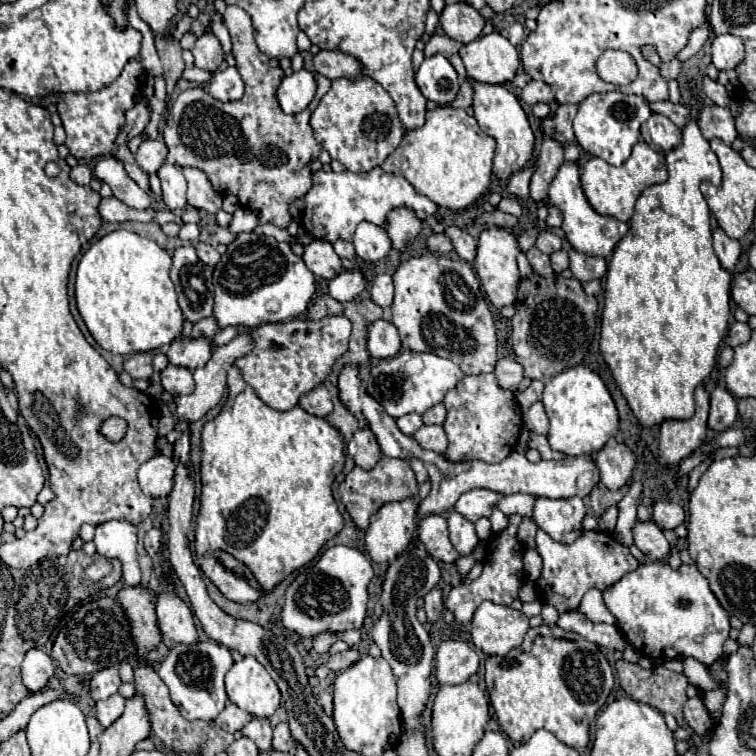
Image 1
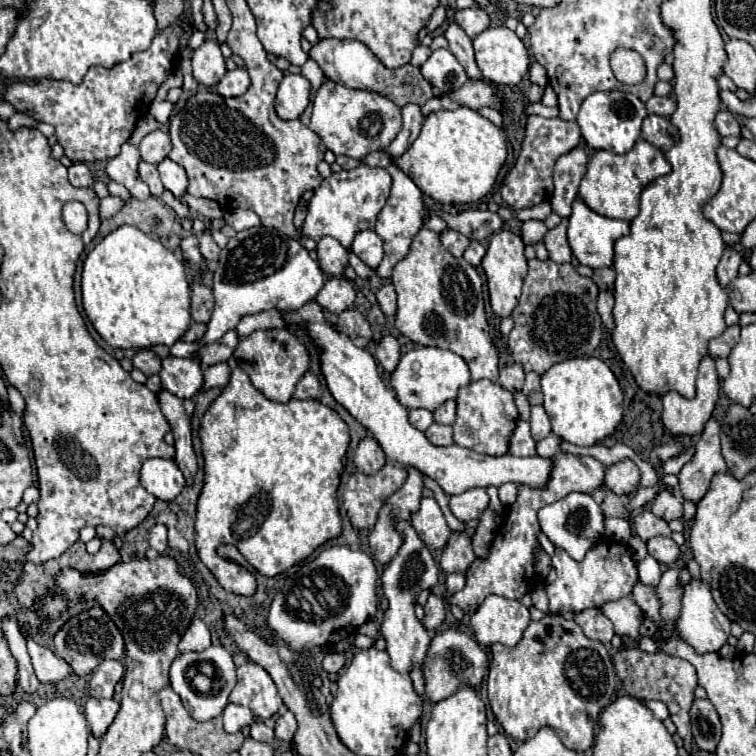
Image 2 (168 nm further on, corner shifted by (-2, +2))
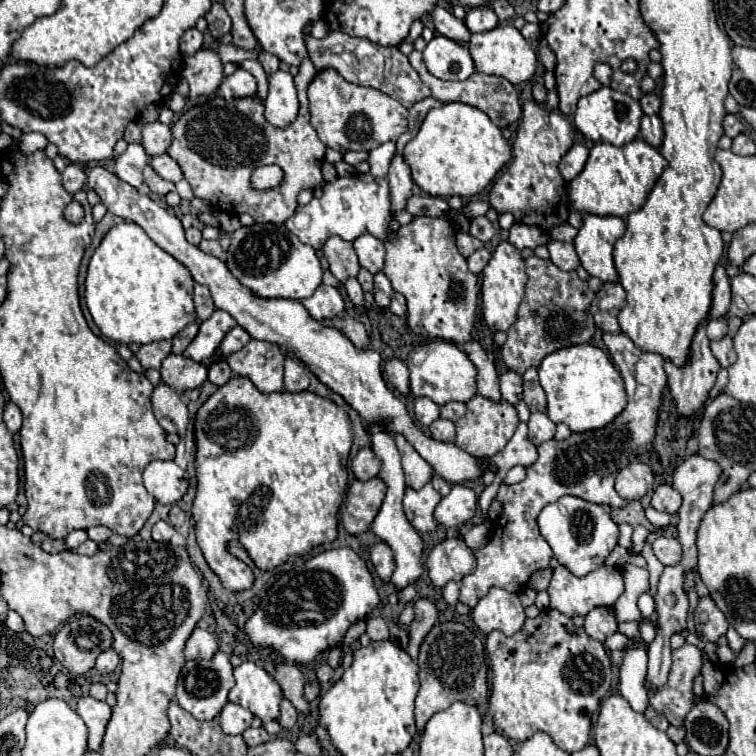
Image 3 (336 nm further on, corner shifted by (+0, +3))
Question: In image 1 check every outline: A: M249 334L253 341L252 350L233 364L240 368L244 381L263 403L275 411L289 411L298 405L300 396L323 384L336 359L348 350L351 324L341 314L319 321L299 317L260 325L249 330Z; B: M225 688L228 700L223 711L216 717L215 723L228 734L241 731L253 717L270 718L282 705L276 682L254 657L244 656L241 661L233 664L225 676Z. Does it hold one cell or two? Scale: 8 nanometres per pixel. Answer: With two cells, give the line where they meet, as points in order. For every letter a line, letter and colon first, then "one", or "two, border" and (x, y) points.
A: one
B: two, border (228, 700), (241, 708), (253, 716)

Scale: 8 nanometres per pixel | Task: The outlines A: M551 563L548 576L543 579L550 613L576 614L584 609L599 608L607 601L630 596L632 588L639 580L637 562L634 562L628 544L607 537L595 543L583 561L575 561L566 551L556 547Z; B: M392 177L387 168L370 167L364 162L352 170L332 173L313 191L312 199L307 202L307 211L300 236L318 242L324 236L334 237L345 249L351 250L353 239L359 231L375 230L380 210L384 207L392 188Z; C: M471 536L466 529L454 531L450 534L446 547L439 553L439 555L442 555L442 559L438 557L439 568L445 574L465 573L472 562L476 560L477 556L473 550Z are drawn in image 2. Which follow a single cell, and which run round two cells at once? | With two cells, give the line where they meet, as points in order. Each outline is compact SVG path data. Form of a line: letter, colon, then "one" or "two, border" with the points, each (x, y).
A: one
B: one
C: one

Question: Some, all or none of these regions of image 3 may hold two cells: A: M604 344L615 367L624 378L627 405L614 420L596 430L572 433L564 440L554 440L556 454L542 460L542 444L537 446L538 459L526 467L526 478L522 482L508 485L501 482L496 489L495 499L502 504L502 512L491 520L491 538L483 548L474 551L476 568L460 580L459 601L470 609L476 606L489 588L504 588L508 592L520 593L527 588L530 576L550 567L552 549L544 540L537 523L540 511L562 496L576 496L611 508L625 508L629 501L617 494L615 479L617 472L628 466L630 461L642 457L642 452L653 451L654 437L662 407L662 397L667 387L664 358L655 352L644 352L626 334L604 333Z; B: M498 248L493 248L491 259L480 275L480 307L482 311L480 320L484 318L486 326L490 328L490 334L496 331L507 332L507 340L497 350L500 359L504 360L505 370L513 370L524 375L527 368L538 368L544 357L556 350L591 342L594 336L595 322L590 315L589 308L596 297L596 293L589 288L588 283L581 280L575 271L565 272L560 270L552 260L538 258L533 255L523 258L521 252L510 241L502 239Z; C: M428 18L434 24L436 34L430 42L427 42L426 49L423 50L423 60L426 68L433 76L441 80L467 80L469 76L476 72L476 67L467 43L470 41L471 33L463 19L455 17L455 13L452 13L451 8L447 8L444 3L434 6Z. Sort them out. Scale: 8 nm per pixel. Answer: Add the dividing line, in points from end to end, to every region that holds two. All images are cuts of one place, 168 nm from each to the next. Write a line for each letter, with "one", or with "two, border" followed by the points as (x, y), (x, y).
A: one
B: two, border (525, 258), (527, 279), (524, 295), (516, 310), (516, 319), (507, 331)
C: two, border (436, 33), (438, 32), (451, 39), (466, 43)

